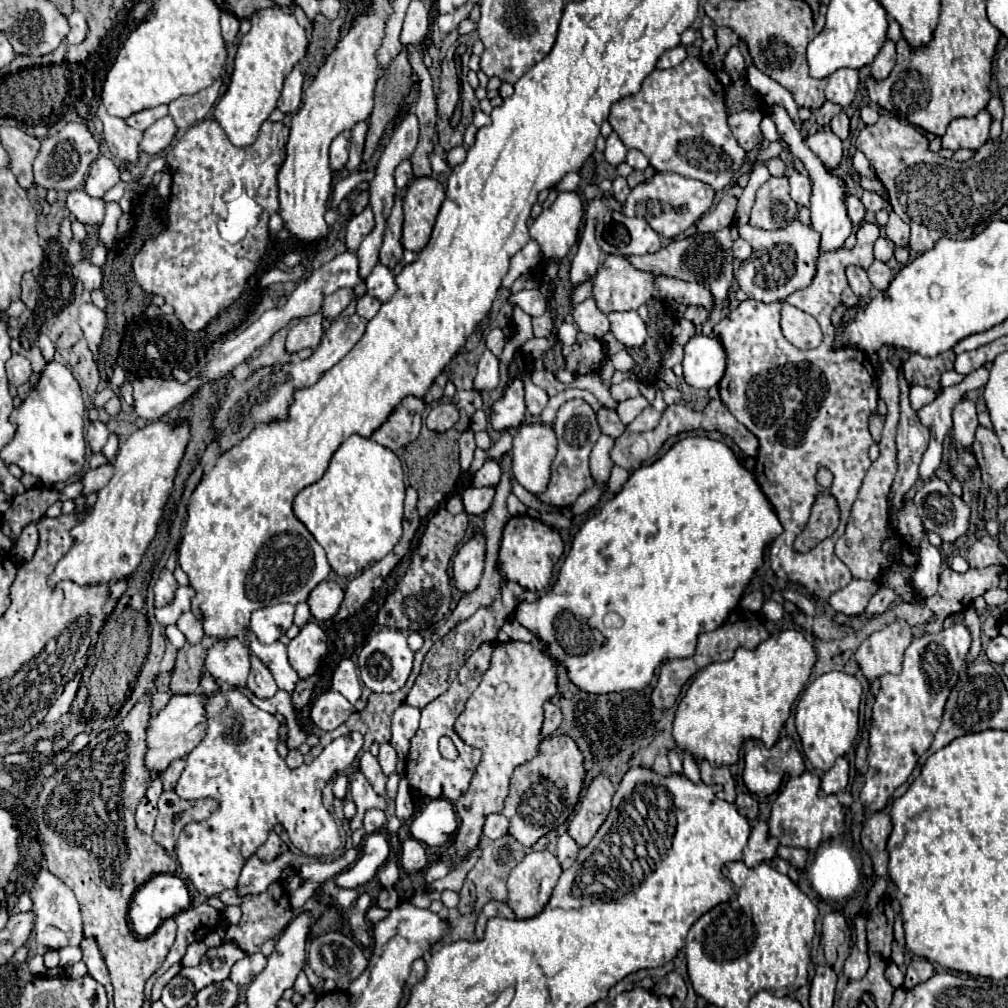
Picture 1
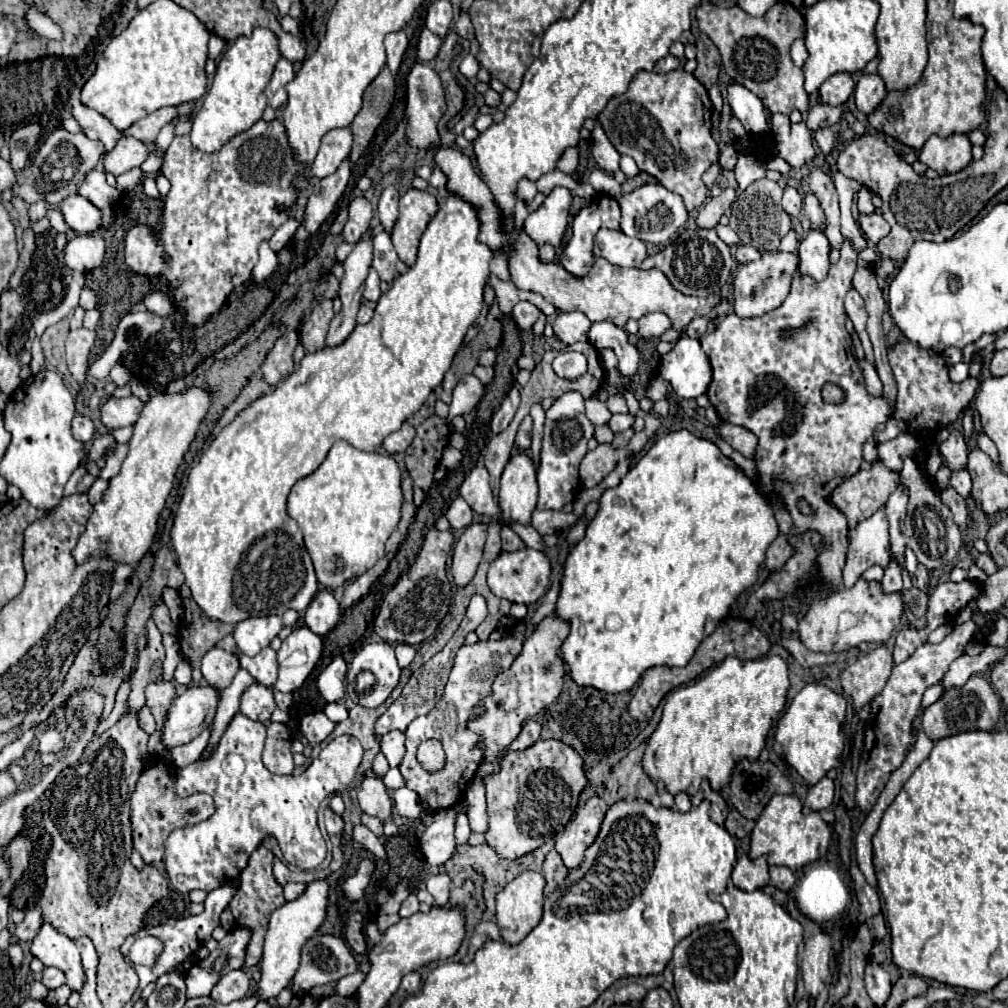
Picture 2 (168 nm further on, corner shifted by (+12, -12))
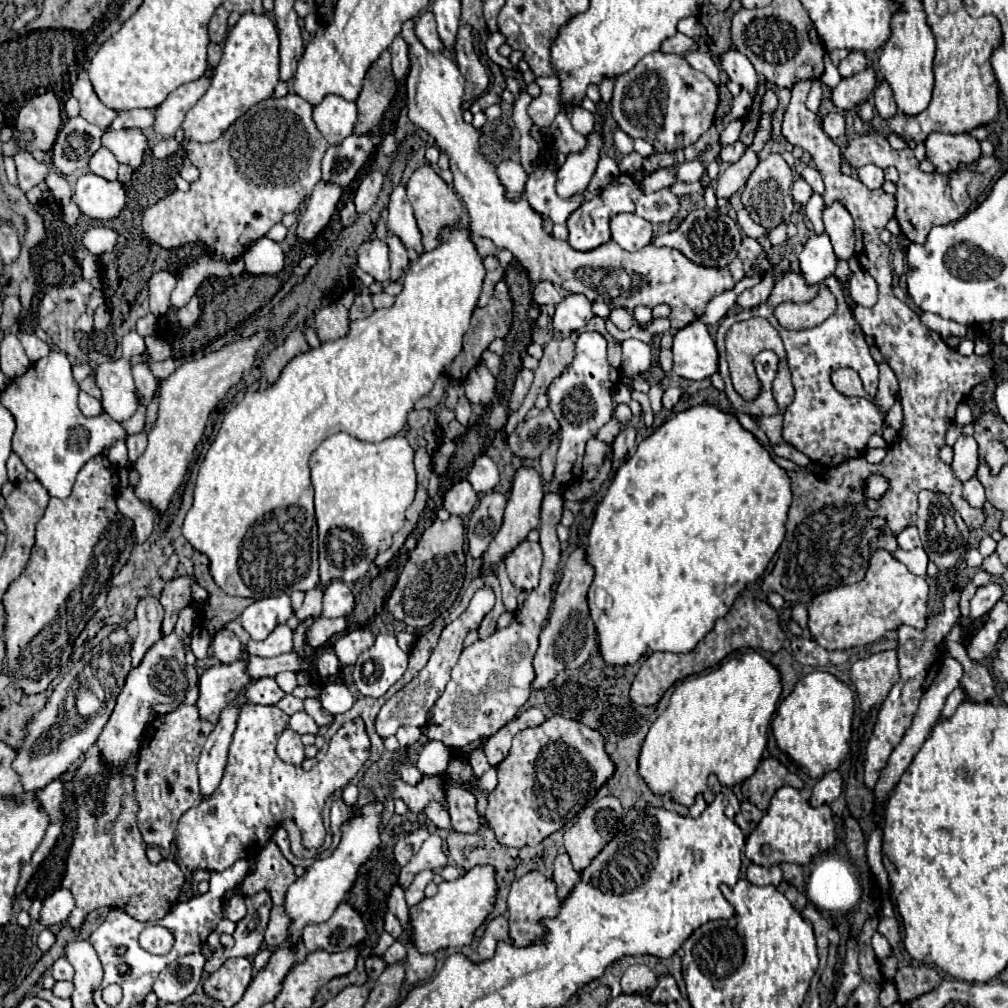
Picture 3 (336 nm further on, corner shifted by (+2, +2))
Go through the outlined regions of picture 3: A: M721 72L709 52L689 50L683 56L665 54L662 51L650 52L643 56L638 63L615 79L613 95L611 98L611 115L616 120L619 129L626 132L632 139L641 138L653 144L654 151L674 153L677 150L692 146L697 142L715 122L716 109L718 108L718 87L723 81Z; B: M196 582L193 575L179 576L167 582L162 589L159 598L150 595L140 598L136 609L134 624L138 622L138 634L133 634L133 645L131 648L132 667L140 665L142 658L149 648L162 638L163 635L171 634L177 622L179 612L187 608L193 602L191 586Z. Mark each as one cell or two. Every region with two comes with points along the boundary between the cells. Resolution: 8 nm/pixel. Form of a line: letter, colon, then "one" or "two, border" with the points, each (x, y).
A: two, border (682, 57), (694, 68), (703, 71), (718, 85)
B: two, border (159, 598), (164, 611), (161, 622), (161, 632), (163, 634)

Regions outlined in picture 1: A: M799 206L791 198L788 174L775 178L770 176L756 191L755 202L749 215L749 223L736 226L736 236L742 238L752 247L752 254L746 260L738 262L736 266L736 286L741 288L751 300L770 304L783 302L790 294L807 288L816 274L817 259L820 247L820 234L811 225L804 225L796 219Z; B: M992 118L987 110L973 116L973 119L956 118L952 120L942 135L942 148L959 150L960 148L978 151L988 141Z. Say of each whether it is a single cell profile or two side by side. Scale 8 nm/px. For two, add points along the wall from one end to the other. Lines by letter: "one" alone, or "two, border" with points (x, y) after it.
A: two, border (795, 219), (783, 227), (775, 229), (754, 227), (749, 222)
B: one

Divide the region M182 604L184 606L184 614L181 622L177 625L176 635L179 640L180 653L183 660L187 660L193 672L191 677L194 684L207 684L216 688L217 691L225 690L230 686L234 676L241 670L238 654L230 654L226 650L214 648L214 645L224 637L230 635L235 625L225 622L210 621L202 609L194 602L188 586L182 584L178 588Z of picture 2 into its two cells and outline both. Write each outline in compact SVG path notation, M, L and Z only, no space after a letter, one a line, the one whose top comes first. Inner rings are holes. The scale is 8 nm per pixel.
M182 584L177 590L184 606L183 618L176 630L180 653L193 670L191 673L193 683L202 684L201 669L204 655L214 648L216 643L230 635L235 625L210 621L194 602L188 586Z
M212 648L204 655L201 673L204 684L225 690L230 686L234 676L241 670L238 654L230 654L220 648Z

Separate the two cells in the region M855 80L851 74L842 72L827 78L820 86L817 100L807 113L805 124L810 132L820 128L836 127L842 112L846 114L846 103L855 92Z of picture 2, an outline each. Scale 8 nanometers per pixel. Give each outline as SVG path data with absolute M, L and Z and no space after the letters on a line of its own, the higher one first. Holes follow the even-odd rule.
M847 72L834 74L820 86L817 100L828 106L846 105L850 96L855 92L855 83L853 76Z
M816 101L813 106L810 107L807 113L807 119L805 124L810 132L816 132L820 128L836 127L842 112L846 114L846 105L841 106L828 106L827 104Z

